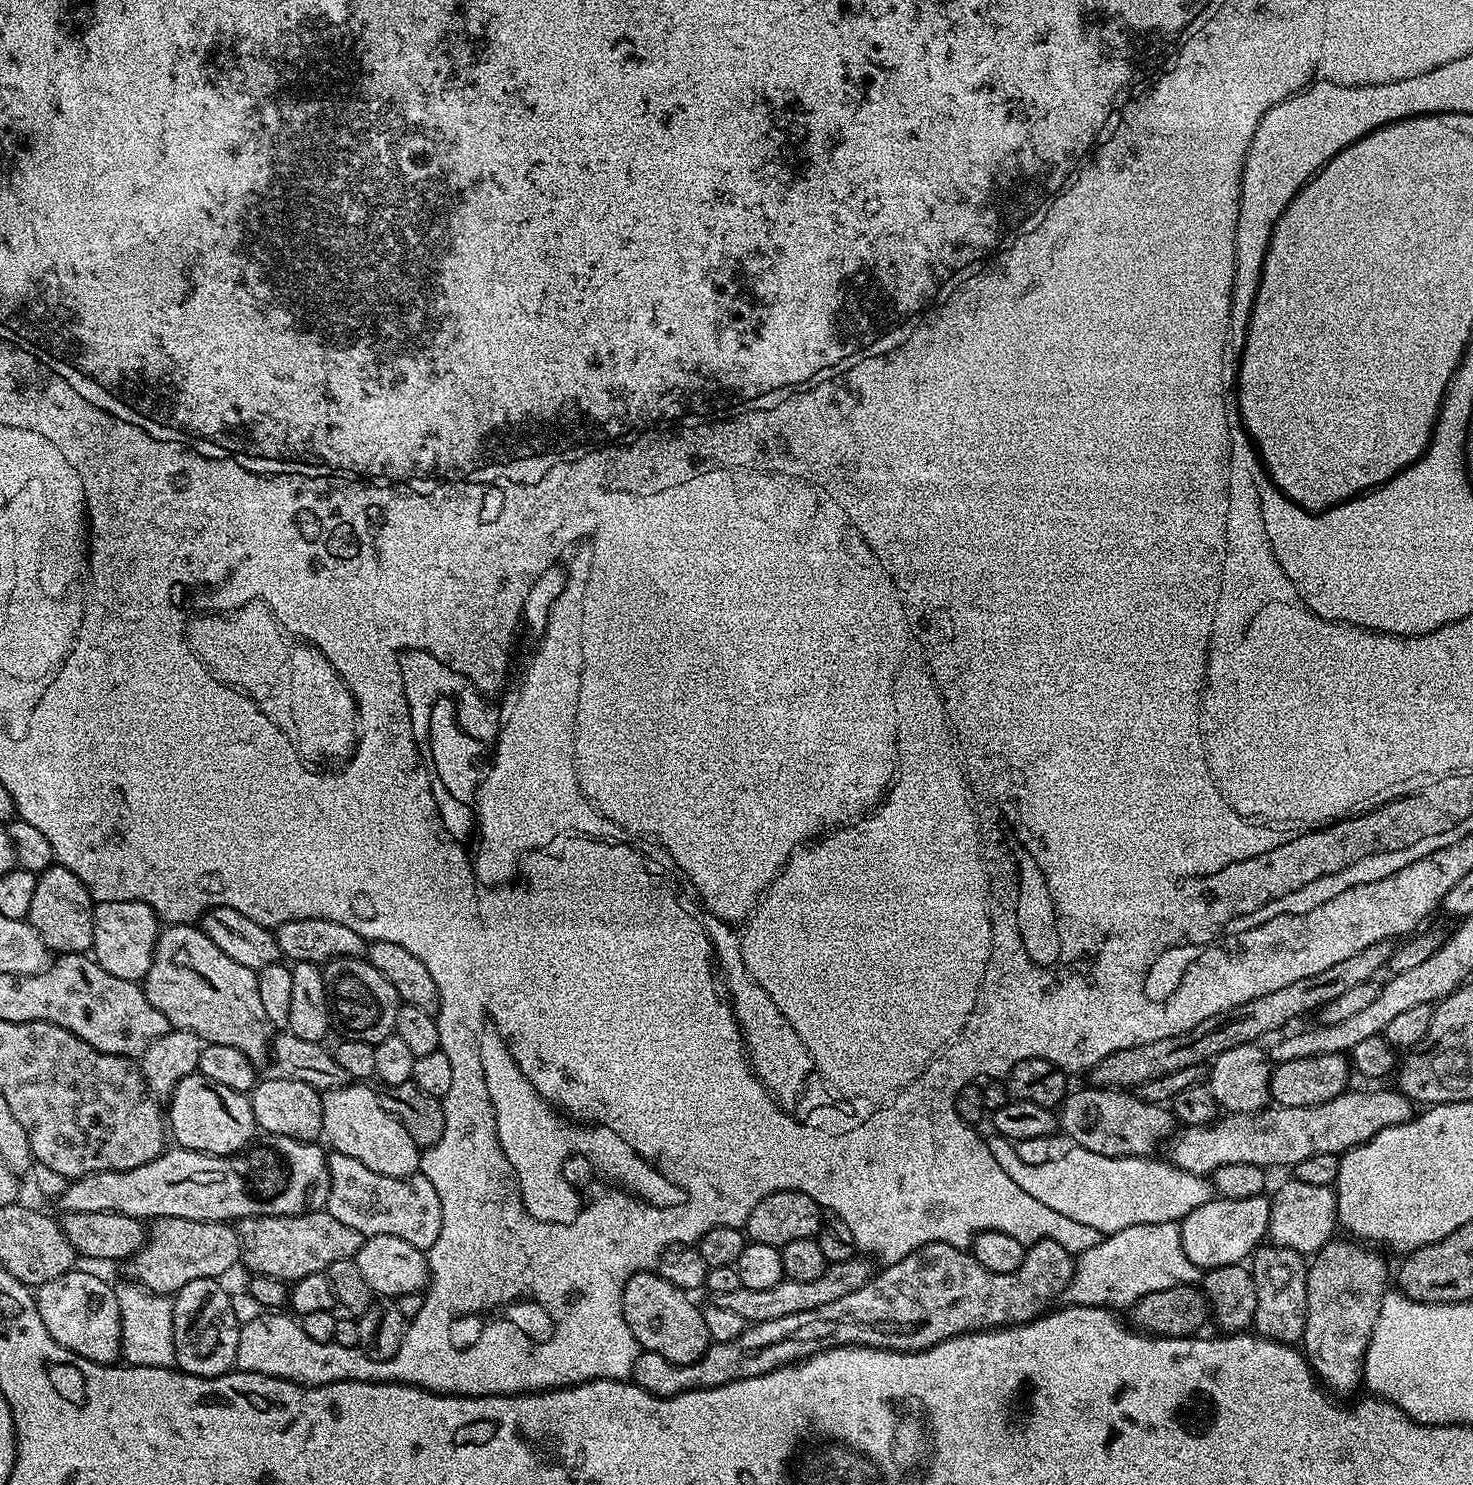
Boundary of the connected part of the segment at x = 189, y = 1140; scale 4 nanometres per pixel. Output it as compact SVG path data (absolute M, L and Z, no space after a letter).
M184 1076L173 1090L170 1103L172 1105L166 1108L166 1120L170 1125L171 1139L173 1136L179 1147L188 1148L191 1152L230 1156L249 1147L250 1141L257 1135L251 1099L243 1092L218 1086L218 1082L210 1082L210 1078L205 1076Z

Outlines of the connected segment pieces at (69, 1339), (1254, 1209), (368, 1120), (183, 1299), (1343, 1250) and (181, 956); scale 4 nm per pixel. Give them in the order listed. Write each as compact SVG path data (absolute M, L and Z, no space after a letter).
M80 1271L67 1272L35 1289L38 1314L42 1314L42 1322L46 1330L50 1330L50 1338L66 1346L66 1350L90 1362L115 1364L122 1356L122 1322L115 1287L92 1272Z
M1261 1194L1254 1198L1214 1198L1198 1206L1198 1210L1190 1210L1190 1214L1179 1221L1186 1258L1202 1270L1244 1264L1265 1243L1271 1209L1271 1199Z
M349 1082L345 1088L329 1088L321 1095L322 1133L328 1139L327 1147L333 1152L350 1154L358 1158L362 1166L370 1166L374 1174L386 1174L390 1178L414 1176L420 1170L422 1149L406 1134L406 1126L382 1110L379 1091L364 1082Z
M219 1279L214 1280L195 1280L186 1286L182 1286L180 1292L175 1293L174 1299L171 1301L172 1313L170 1319L172 1321L172 1333L174 1334L174 1350L176 1351L176 1368L182 1372L189 1372L191 1376L223 1376L225 1372L233 1371L236 1363L236 1355L238 1354L238 1338L242 1327L241 1321L236 1321L236 1308L232 1305L232 1300L228 1297L228 1292L223 1288Z
M1336 1238L1325 1244L1315 1253L1313 1260L1316 1261L1307 1265L1302 1351L1316 1379L1332 1394L1352 1392L1361 1387L1364 1355L1374 1322L1378 1322L1378 1310L1384 1304L1384 1293L1390 1284L1388 1264L1379 1256L1379 1251L1355 1239L1343 1239Z
M192 922L168 924L156 938L156 949L142 987L146 998L166 1014L173 1029L193 1032L204 1044L234 1046L234 1050L242 1050L257 1066L269 1059L274 1032L258 994L256 972L242 966L242 962L234 962L234 958L226 958L210 942L203 927Z

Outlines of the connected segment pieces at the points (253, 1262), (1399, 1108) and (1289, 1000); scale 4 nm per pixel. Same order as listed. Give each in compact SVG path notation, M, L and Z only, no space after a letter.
M326 1210L301 1216L245 1216L235 1230L240 1235L240 1264L248 1267L249 1273L285 1282L301 1280L306 1274L327 1273L334 1262L353 1259L366 1239Z
M1380 1088L1377 1092L1345 1090L1338 1098L1318 1106L1272 1106L1258 1113L1224 1114L1215 1122L1203 1124L1200 1128L1184 1126L1171 1137L1172 1149L1167 1159L1190 1174L1207 1177L1217 1172L1223 1164L1234 1162L1250 1162L1267 1169L1268 1164L1291 1166L1302 1162L1302 1158L1314 1158L1314 1154L1343 1154L1349 1148L1374 1138L1374 1134L1386 1130L1391 1124L1405 1124L1412 1119L1413 1101L1398 1090L1389 1088Z
M1379 940L1374 946L1366 946L1366 950L1358 950L1350 958L1337 962L1322 970L1319 974L1310 974L1310 978L1302 978L1298 982L1290 982L1290 986L1282 986L1282 990L1274 990L1274 994L1262 994L1262 998L1254 998L1221 1016L1206 1018L1198 1022L1186 1034L1178 1034L1170 1038L1158 1038L1158 1042L1150 1042L1142 1046L1134 1046L1130 1050L1118 1050L1102 1062L1090 1069L1091 1083L1098 1088L1118 1088L1136 1090L1141 1084L1154 1078L1166 1078L1166 1074L1174 1074L1178 1070L1186 1070L1186 1066L1207 1065L1218 1054L1230 1050L1234 1046L1254 1044L1263 1041L1263 1036L1276 1032L1279 1028L1287 1029L1291 1020L1304 1016L1307 1012L1322 1010L1330 1002L1341 997L1346 990L1361 985L1367 980L1375 980L1388 967L1388 960L1396 953L1397 945L1392 940Z

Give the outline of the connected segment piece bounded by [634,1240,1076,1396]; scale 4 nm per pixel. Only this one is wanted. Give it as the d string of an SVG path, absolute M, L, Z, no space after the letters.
M1039 1240L1031 1245L1024 1253L1022 1266L1018 1266L1018 1270L1010 1270L1010 1274L994 1274L986 1270L986 1266L978 1266L971 1251L949 1244L924 1244L918 1250L906 1254L906 1258L881 1267L877 1276L875 1273L861 1288L838 1298L838 1302L830 1302L802 1314L786 1314L786 1318L774 1318L774 1322L748 1324L742 1334L738 1334L738 1338L730 1342L709 1343L702 1358L692 1364L675 1364L662 1358L662 1354L641 1351L640 1357L636 1359L634 1383L655 1396L677 1396L691 1388L713 1388L726 1382L772 1372L783 1364L791 1364L805 1356L823 1352L829 1345L860 1344L864 1348L885 1348L891 1352L923 1352L925 1348L938 1342L967 1332L1013 1328L1015 1324L1028 1324L1031 1320L1038 1319L1057 1303L1056 1299L1059 1301L1063 1297L1075 1269L1073 1253L1062 1250L1058 1242L1049 1240Z

